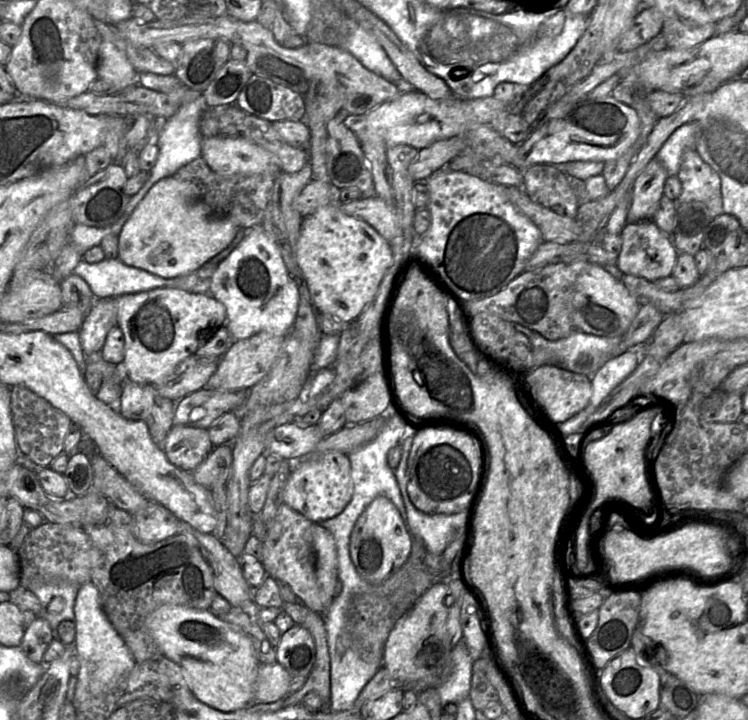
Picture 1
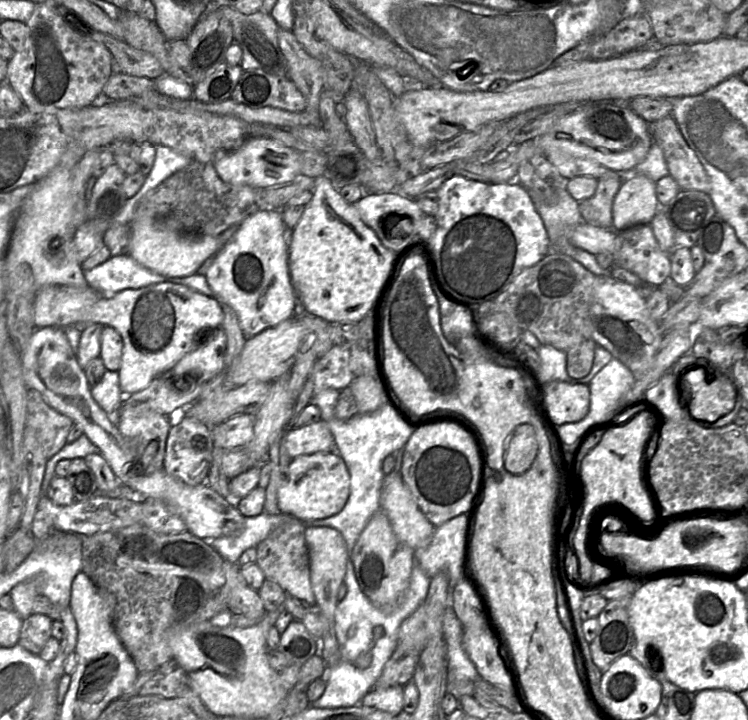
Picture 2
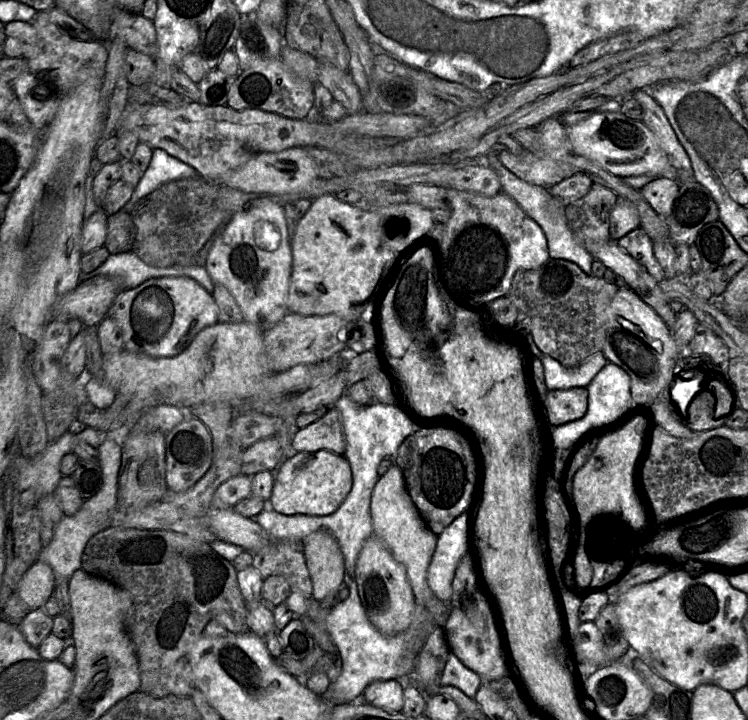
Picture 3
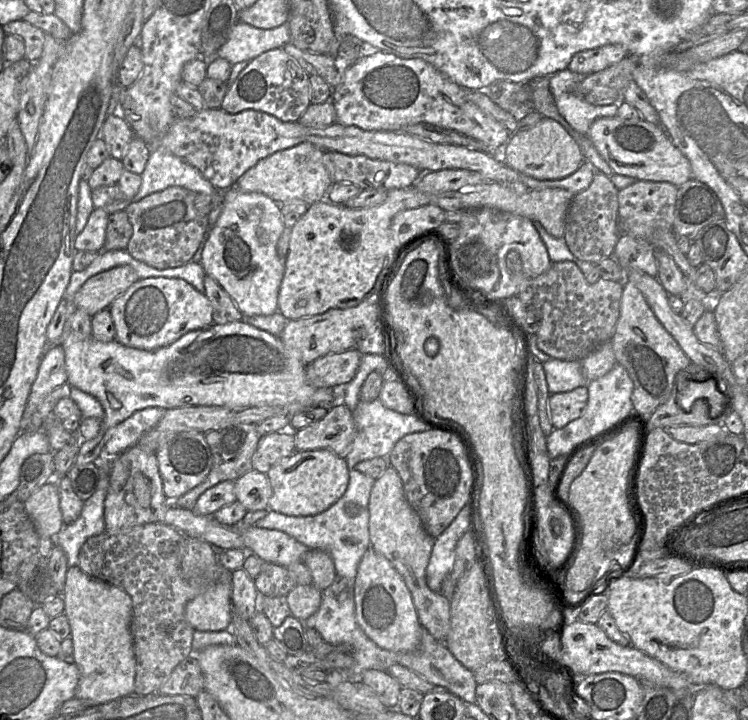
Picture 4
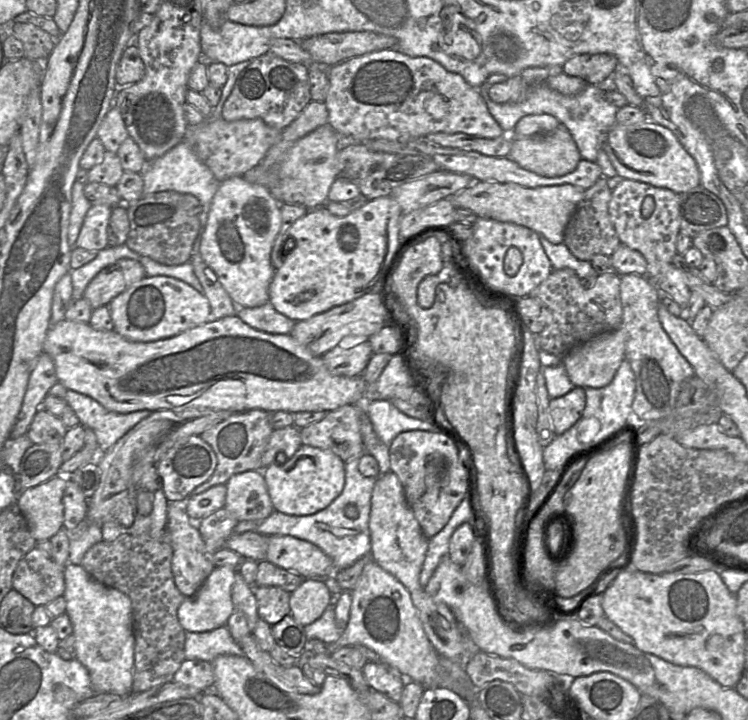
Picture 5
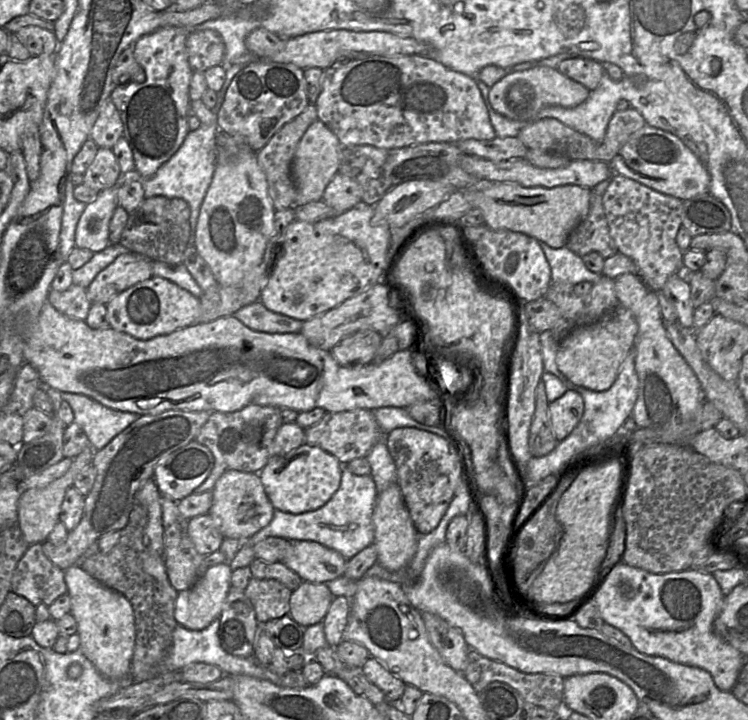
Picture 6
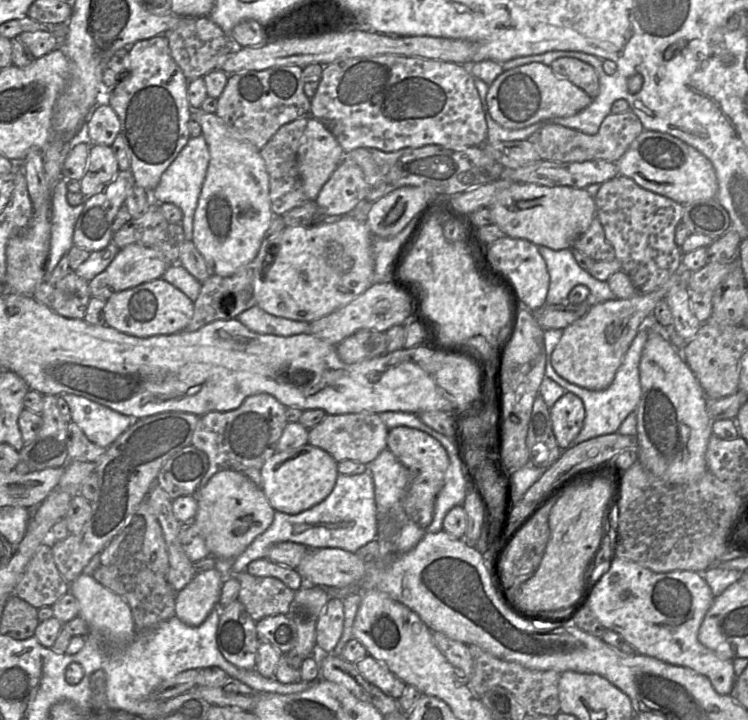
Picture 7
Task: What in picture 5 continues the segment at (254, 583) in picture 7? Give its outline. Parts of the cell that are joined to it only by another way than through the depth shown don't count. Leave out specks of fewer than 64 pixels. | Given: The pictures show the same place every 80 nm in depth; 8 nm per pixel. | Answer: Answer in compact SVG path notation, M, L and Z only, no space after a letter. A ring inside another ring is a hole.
M253 586L259 619L273 626L290 615L290 593L279 587Z

